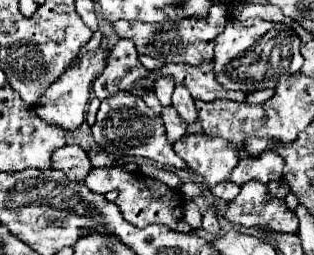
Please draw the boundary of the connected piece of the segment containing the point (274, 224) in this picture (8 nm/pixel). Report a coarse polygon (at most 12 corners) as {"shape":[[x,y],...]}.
{"shape":[[248,181],[224,205],[230,223],[298,233],[298,217],[268,185]]}

